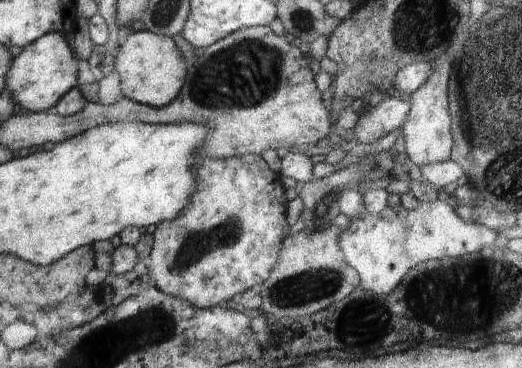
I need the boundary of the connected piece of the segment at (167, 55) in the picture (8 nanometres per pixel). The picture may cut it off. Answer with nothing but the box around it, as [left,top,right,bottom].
[116,30,188,108]

